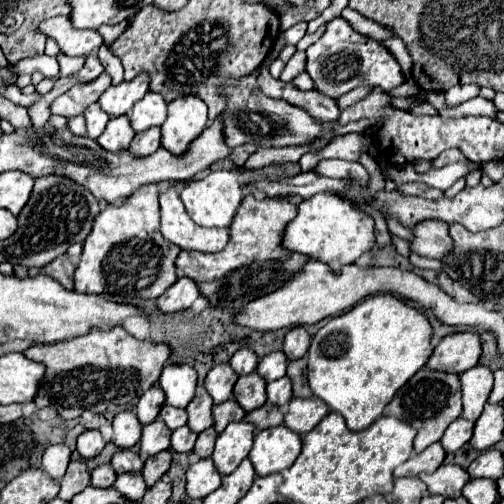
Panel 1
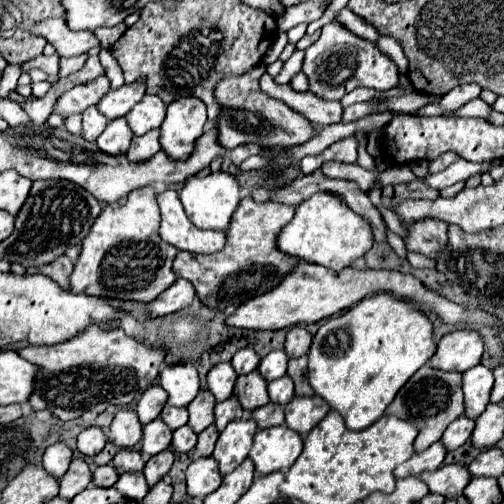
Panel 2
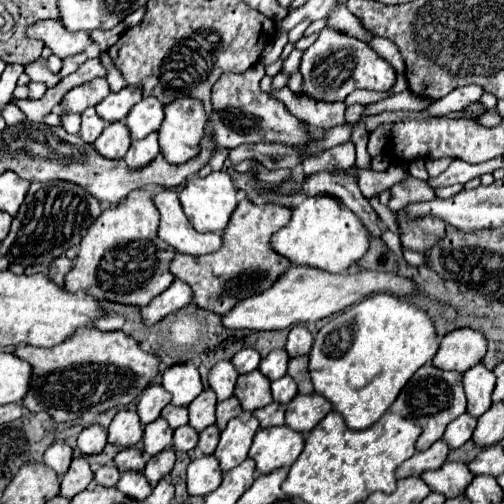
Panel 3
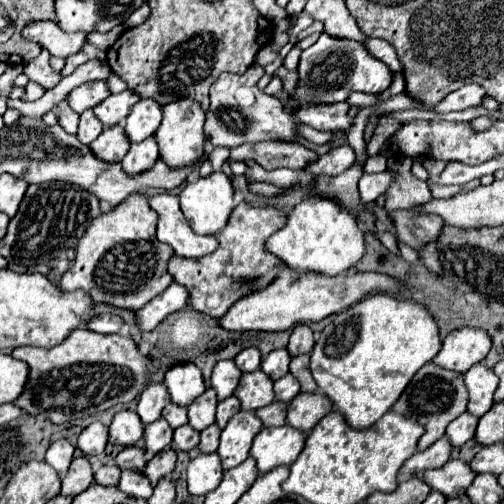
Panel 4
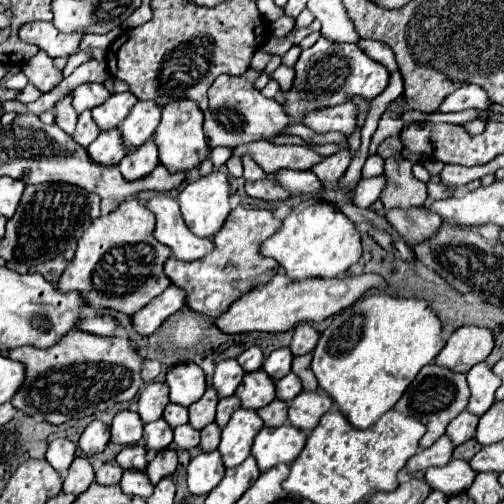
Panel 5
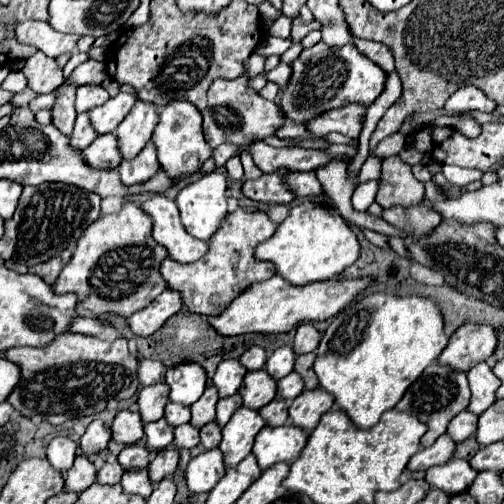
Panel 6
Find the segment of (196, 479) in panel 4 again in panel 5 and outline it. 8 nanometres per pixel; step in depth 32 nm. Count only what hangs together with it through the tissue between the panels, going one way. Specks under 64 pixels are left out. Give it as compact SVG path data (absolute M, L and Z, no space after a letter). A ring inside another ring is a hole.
M218 450L202 452L188 464L188 490L192 494L208 494L224 478L224 464Z

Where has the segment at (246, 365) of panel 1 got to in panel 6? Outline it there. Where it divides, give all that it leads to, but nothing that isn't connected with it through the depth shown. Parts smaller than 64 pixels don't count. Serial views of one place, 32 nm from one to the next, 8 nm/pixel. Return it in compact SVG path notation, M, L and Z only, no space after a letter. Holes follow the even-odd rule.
M252 346L252 348L248 348L248 350L240 356L240 362L242 362L248 370L260 370L260 368L264 368L264 364L266 364L266 352L264 352L264 348L260 348L260 346Z

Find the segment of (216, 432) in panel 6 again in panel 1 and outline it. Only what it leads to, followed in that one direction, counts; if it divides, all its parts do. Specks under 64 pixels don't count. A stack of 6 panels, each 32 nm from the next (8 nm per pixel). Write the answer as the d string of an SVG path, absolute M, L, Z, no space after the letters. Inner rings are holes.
M210 426L210 428L204 430L204 432L200 432L200 434L198 434L198 440L196 440L196 446L194 446L194 454L196 454L198 458L208 458L208 456L212 456L216 438L218 438L218 434L216 434L214 426Z

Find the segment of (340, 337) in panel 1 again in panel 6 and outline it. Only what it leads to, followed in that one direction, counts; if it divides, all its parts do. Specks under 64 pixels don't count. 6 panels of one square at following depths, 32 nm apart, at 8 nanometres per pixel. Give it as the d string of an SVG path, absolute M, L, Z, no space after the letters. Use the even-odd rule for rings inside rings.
M372 292L354 300L334 316L318 344L314 370L320 386L334 396L336 404L352 418L352 422L360 428L372 428L386 410L396 406L406 388L424 372L428 364L432 364L442 354L446 346L448 336L444 334L444 320L436 300L424 296Z

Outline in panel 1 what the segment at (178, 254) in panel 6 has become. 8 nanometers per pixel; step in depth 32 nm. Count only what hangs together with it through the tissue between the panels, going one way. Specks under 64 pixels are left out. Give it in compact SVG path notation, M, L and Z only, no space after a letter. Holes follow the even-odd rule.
M166 190L160 194L160 210L162 236L180 246L182 250L196 252L220 252L228 244L228 230L224 228L202 228L196 226L184 210L180 196L174 190Z

